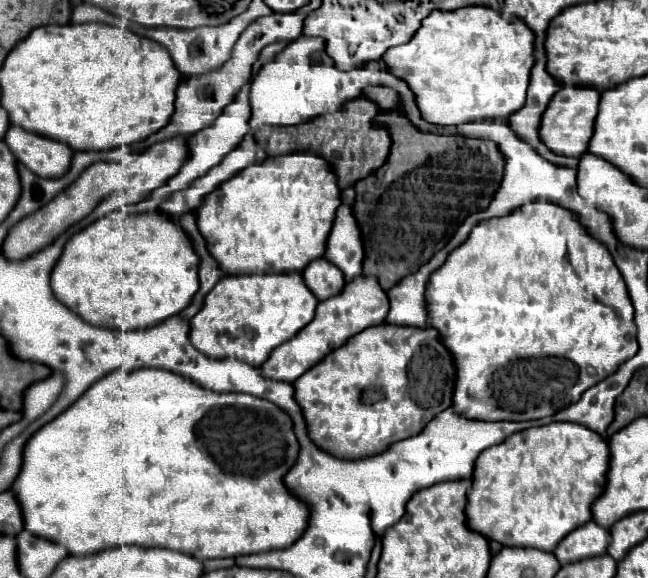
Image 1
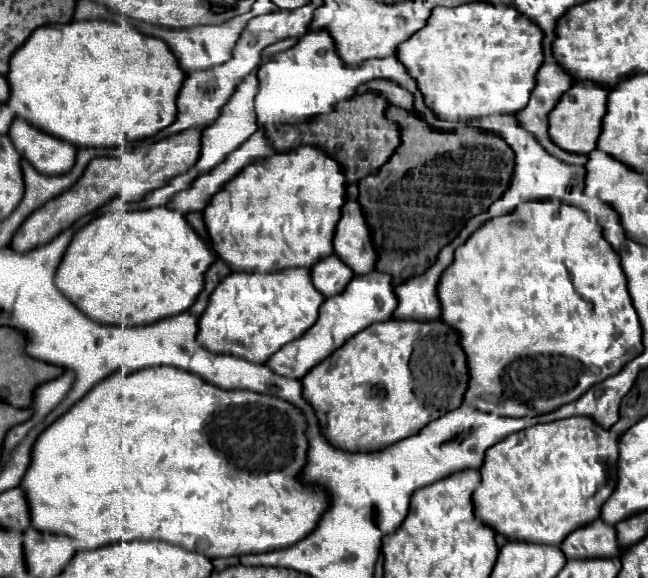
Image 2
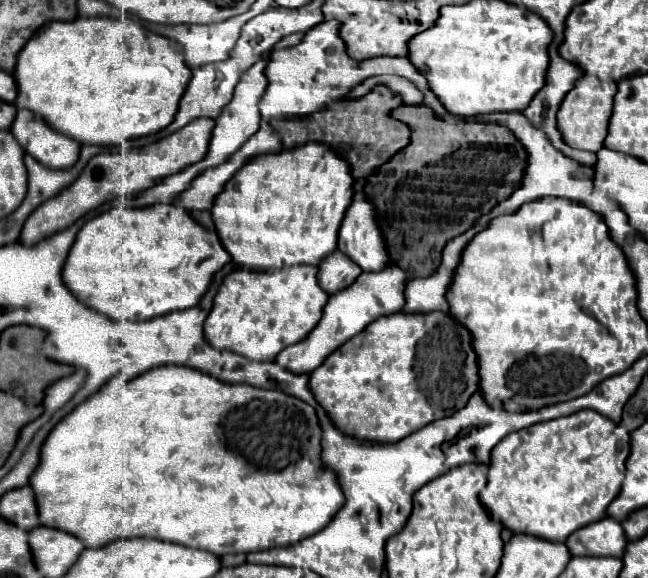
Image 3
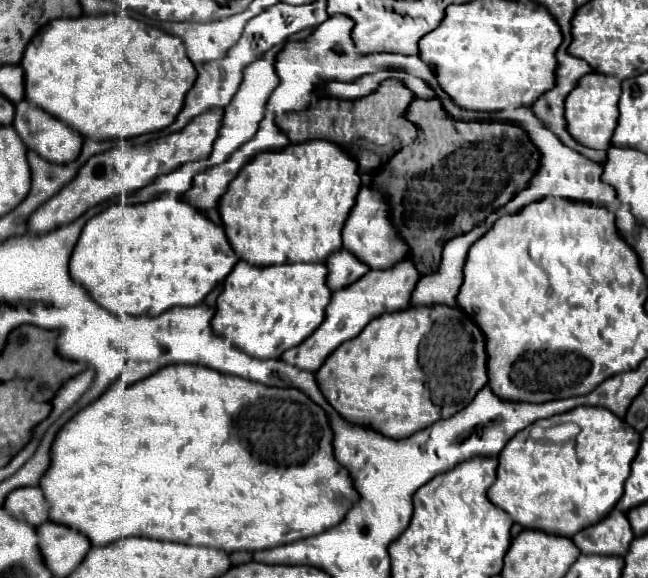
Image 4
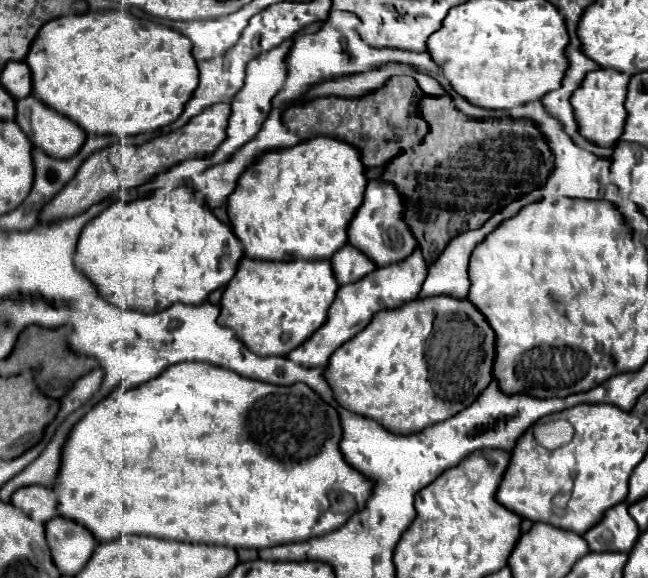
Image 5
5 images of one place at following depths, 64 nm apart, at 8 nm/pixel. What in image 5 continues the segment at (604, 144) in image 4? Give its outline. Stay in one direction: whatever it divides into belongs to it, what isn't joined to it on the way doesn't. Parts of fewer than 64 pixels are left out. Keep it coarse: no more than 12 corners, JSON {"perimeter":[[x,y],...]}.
{"perimeter":[[588,72],[570,98],[578,132],[614,146],[628,78]]}

